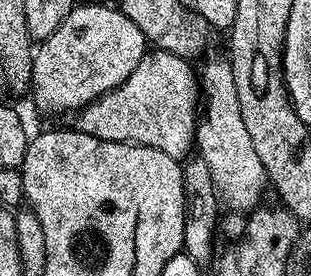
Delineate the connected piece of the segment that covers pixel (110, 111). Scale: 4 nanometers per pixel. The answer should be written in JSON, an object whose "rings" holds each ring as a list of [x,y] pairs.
{"rings":[[[150,49],[123,84],[76,111],[76,129],[99,140],[159,148],[172,158],[188,159],[195,150],[199,117],[199,78],[189,66],[186,59],[171,52]]]}

